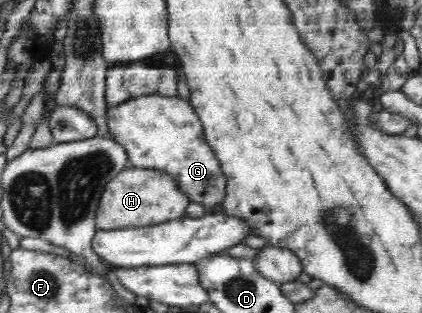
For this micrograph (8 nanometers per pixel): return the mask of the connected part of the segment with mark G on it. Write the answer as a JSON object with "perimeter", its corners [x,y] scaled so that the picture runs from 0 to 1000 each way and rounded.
{"perimeter":[[[336,304],[322,316],[299,319],[277,339],[251,342],[249,367],[261,438],[299,473],[303,511],[313,527],[329,537],[393,543],[419,575],[422,597],[441,613],[453,645],[474,649],[483,665],[517,652],[521,661],[533,626],[538,572],[517,505],[486,447],[479,390],[445,319],[389,304]]]}

